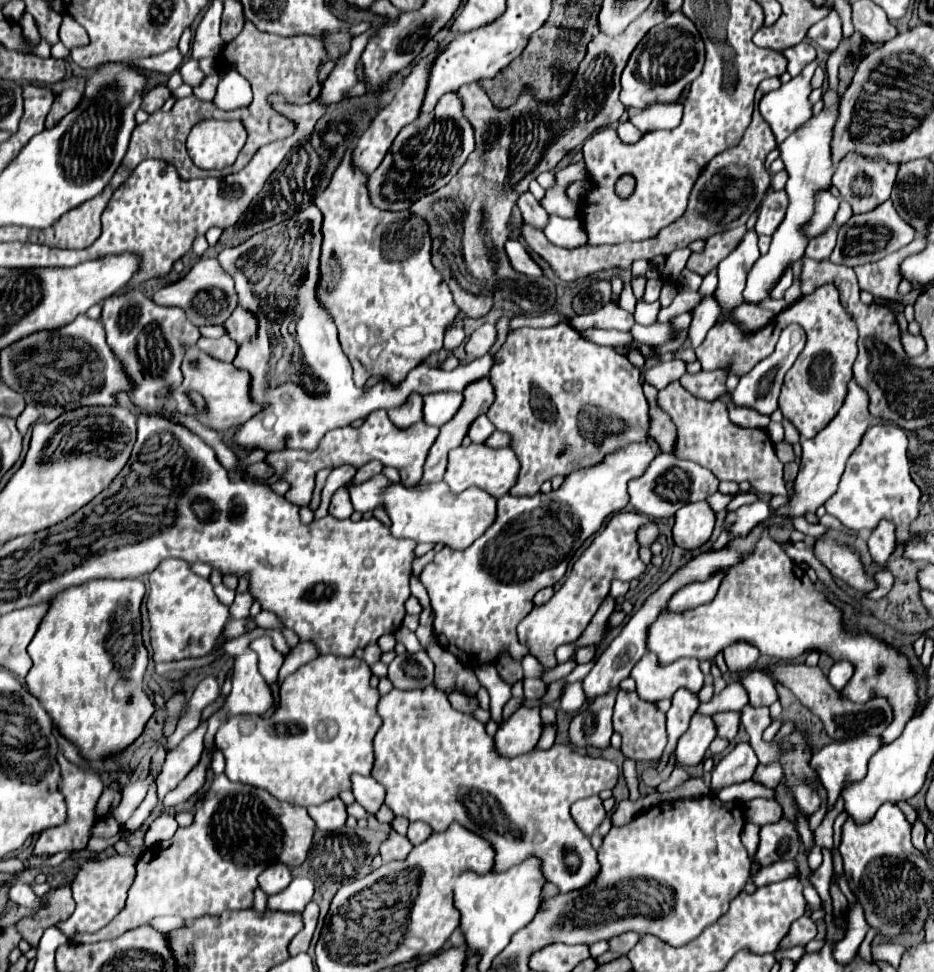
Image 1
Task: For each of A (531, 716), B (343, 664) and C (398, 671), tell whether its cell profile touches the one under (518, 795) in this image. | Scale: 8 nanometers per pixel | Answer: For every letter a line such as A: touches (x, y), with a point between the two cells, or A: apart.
A: touches (508, 756)
B: touches (376, 734)
C: touches (412, 689)

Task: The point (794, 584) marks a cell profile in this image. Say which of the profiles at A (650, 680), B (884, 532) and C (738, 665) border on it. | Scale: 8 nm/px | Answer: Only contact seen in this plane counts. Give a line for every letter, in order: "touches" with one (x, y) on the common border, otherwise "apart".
A: touches (674, 660)
B: apart
C: touches (746, 643)

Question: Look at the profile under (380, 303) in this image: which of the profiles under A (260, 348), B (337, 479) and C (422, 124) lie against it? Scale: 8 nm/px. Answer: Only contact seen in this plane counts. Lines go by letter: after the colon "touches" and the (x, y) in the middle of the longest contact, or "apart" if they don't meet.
A: touches (338, 337)
B: apart
C: touches (376, 206)

